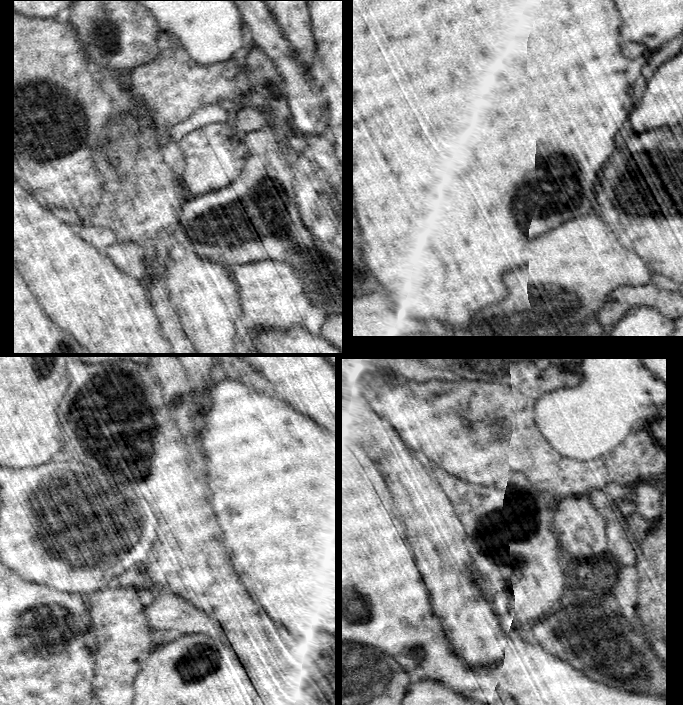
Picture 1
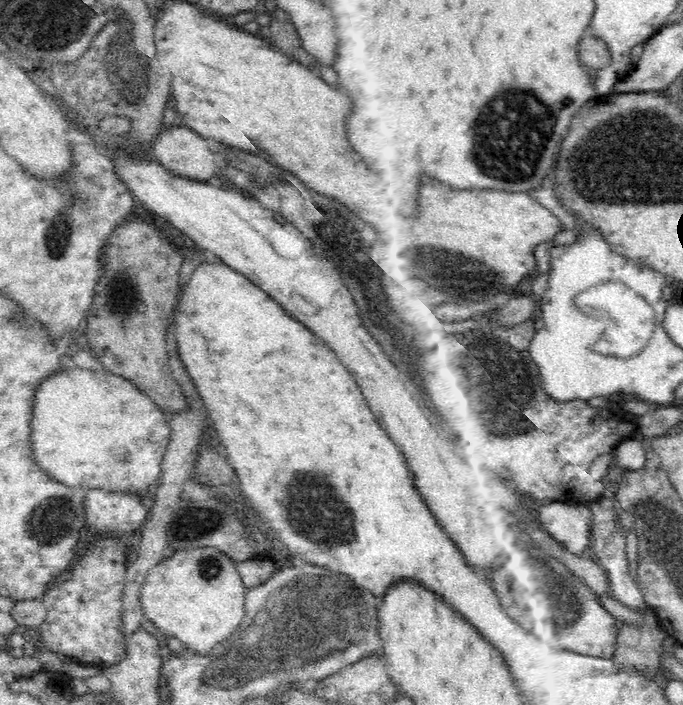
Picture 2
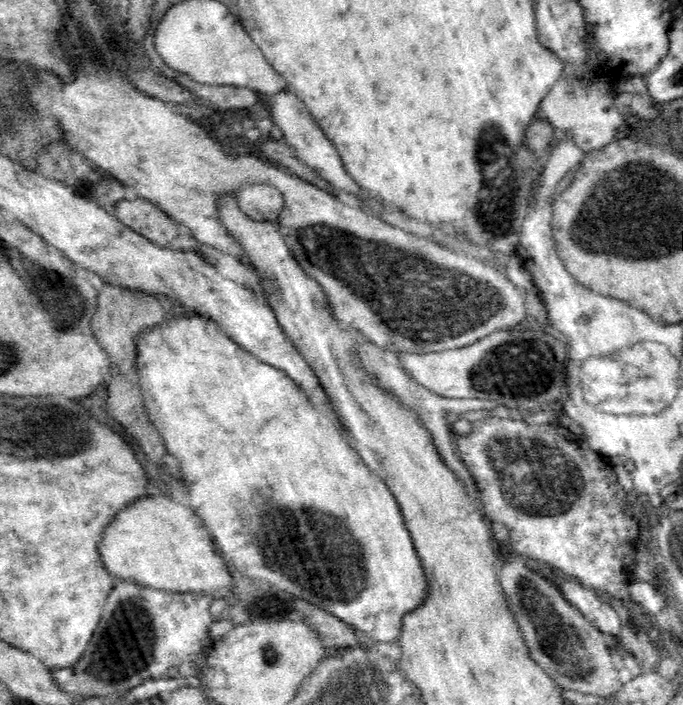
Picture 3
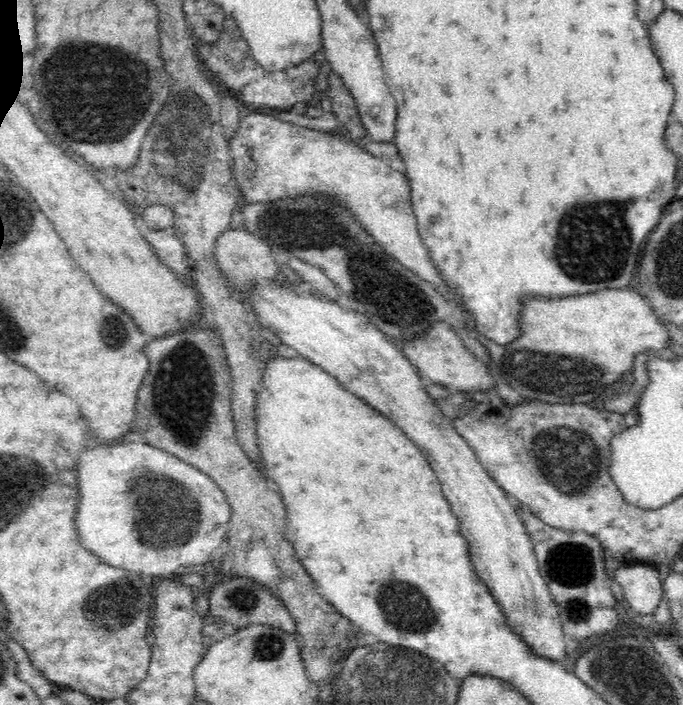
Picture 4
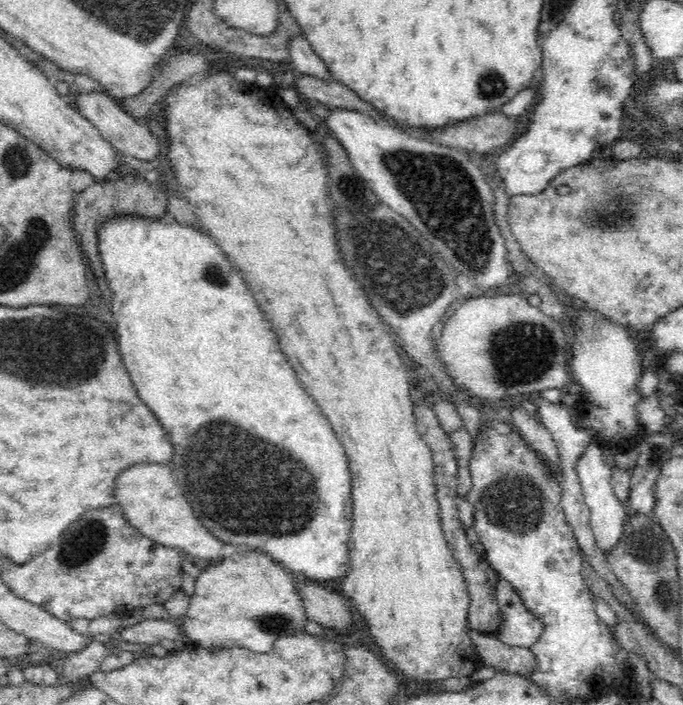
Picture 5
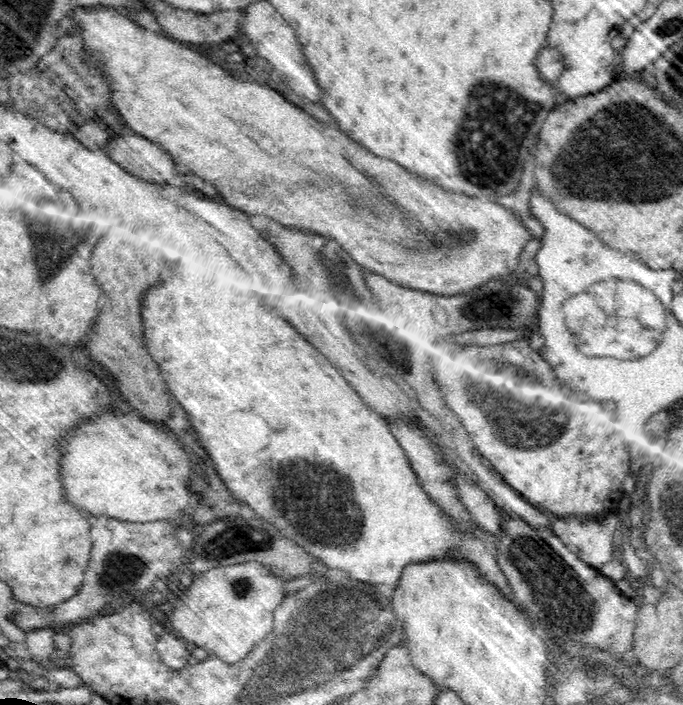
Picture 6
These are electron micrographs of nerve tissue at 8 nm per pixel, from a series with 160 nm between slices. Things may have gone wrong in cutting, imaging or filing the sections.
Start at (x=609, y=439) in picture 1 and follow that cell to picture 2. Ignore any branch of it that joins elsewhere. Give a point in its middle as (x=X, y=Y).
(x=602, y=314)

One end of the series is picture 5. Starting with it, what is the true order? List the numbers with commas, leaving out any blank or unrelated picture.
5, 3, 6, 2, 4, 1

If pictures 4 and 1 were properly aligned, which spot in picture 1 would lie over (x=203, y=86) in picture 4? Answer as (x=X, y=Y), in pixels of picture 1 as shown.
(x=142, y=95)

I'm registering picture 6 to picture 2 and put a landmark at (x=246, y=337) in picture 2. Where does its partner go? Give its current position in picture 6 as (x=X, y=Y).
(x=241, y=355)

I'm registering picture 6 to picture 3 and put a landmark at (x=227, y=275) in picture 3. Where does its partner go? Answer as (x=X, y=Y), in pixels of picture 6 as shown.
(x=213, y=203)

